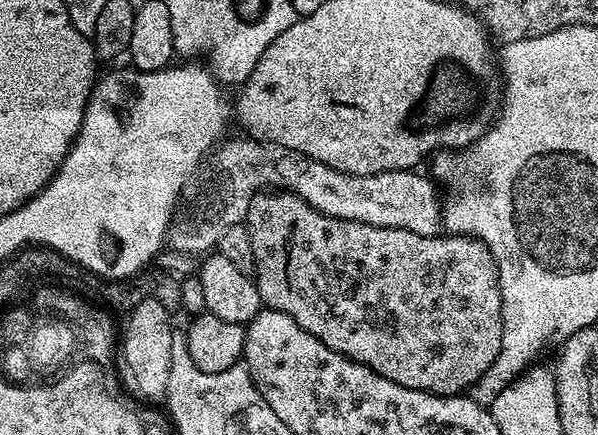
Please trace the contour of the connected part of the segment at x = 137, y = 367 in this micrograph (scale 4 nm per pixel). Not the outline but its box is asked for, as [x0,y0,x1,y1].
[120,297,176,401]

